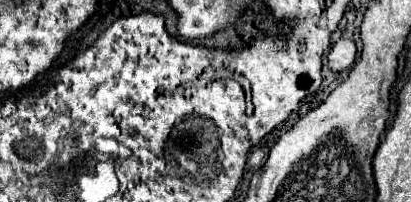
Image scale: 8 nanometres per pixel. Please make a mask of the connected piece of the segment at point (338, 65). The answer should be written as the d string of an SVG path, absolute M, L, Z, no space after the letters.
M341 38L339 42L335 42L331 52L327 54L327 60L333 72L343 72L351 68L351 64L355 62L355 56L357 56L355 42L351 38Z

